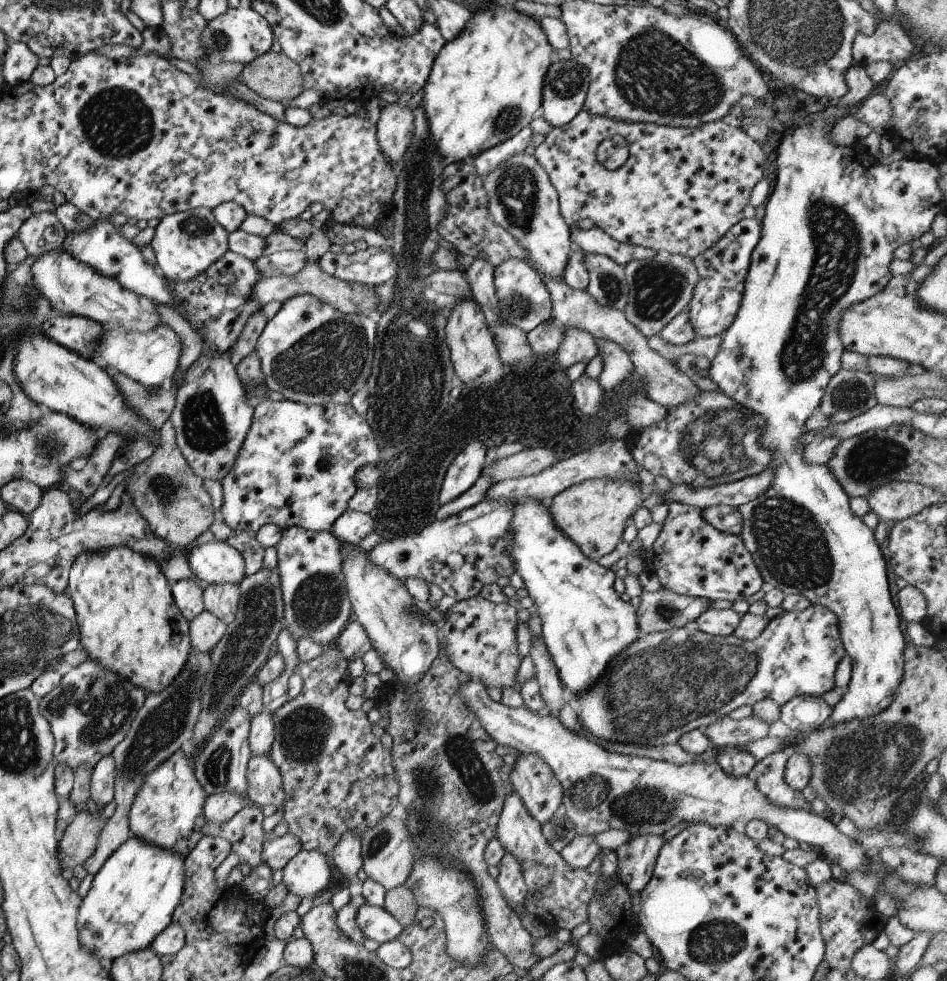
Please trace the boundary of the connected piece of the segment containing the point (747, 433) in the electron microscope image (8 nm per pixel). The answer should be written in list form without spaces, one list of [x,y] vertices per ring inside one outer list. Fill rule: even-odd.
[[[701,391],[691,400],[685,401],[683,404],[678,404],[677,406],[667,407],[666,409],[667,413],[662,420],[641,429],[639,432],[627,433],[627,436],[625,436],[624,439],[625,446],[630,452],[634,463],[639,466],[639,468],[645,468],[647,472],[651,473],[651,476],[664,476],[672,485],[684,484],[692,487],[714,487],[715,485],[724,485],[751,475],[756,475],[770,466],[770,463],[772,462],[772,452],[760,443],[760,436],[762,435],[762,432],[765,431],[766,425],[764,423],[764,418],[761,415],[754,413],[751,409],[747,409],[742,407],[741,404],[737,404],[732,398],[723,395],[720,391]]]

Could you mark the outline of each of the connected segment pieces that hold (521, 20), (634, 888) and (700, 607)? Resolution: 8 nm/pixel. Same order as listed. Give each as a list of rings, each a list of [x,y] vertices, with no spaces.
[[[495,1],[475,10],[464,29],[453,40],[446,41],[433,61],[423,86],[422,109],[437,152],[445,161],[473,158],[478,152],[499,144],[531,122],[533,112],[540,107],[543,79],[551,60],[552,48],[544,30],[533,16],[519,13],[512,6],[507,10]]]
[[[635,835],[615,850],[618,880],[629,894],[640,893],[652,875],[662,835]]]
[[[663,587],[654,592],[642,590],[639,595],[639,606],[635,609],[637,626],[641,630],[639,636],[684,627],[687,622],[695,621],[707,610],[708,605],[709,600],[706,598],[680,595]]]

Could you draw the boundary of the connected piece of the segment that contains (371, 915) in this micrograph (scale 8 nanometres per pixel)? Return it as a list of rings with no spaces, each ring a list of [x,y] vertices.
[[[364,903],[356,908],[355,924],[365,939],[381,943],[393,940],[402,926],[383,907]]]

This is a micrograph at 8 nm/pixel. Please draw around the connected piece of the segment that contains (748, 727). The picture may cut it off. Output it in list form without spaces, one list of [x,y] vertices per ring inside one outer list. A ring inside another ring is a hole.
[[[728,715],[721,717],[719,722],[706,726],[705,736],[711,748],[723,746],[741,746],[762,739],[767,734],[769,725],[756,716],[732,719]]]

